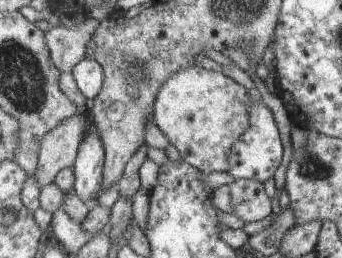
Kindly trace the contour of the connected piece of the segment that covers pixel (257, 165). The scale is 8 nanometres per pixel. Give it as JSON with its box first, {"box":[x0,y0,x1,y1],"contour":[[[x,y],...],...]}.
{"box":[227,101,284,183],"contour":[[[252,101],[252,105],[250,105],[250,127],[236,141],[236,144],[232,147],[232,153],[228,157],[230,169],[227,173],[232,175],[235,180],[250,179],[264,183],[264,181],[272,179],[276,175],[278,167],[282,165],[284,149],[282,149],[280,131],[278,131],[278,125],[276,125],[276,119],[274,119],[272,111],[266,105],[265,107],[262,106],[262,104],[264,103]]]}

